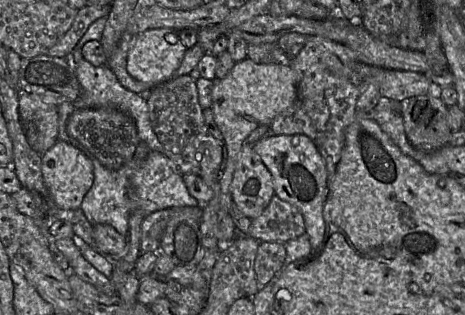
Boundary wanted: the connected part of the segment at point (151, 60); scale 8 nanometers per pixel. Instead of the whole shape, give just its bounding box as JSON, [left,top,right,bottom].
[127,28,187,86]

